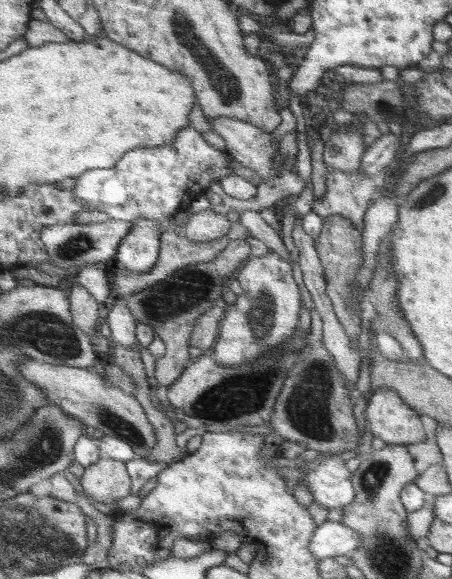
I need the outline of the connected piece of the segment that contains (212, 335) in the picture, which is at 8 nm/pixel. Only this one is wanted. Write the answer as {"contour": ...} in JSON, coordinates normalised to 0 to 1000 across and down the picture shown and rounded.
{"contour":[[[485,515],[467,527],[467,534],[458,534],[456,544],[431,560],[425,598],[447,604],[449,610],[460,610],[473,601],[473,596],[482,592],[485,563],[500,527],[500,522]]]}

